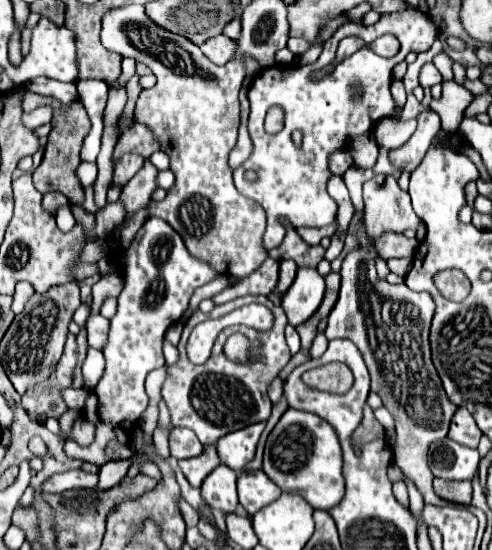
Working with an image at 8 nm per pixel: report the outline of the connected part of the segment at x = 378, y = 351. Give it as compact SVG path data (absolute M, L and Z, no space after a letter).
M356 249L352 253L348 253L348 257L342 263L342 289L340 289L340 297L328 317L328 327L326 327L326 337L334 339L334 337L348 337L354 341L354 345L362 351L362 357L366 361L366 367L370 371L370 379L372 379L372 391L376 391L384 403L384 407L392 413L394 423L396 423L396 447L394 447L394 463L402 469L404 475L408 475L414 485L418 487L418 491L422 493L426 503L432 505L448 505L448 501L440 499L432 487L434 475L426 463L426 455L428 455L428 447L438 441L444 439L448 435L448 427L452 421L452 415L456 413L456 405L448 401L444 389L442 389L442 381L432 365L430 359L430 343L428 343L428 329L430 329L430 321L434 315L434 301L428 293L404 293L402 285L390 285L386 281L380 281L376 275L376 267L374 267L374 259L378 257L376 251L372 249Z

